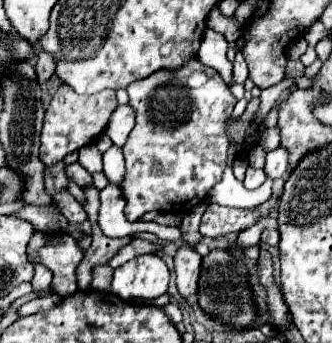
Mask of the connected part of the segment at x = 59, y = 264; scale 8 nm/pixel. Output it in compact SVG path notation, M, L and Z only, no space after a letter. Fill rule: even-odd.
M62 236L60 240L48 240L38 252L36 262L44 264L52 272L52 284L50 288L61 298L74 294L76 282L74 282L74 266L82 260L82 250L78 242L70 236ZM48 258L48 264L46 264Z

